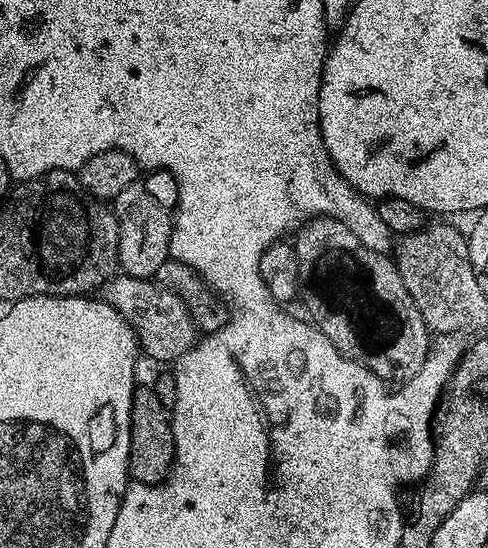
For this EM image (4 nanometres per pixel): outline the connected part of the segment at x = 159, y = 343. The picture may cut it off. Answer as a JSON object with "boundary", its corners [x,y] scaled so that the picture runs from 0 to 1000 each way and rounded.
{"boundary":[[[234,500],[213,513],[211,544],[273,599],[287,641],[314,657],[359,661],[395,633],[408,600],[395,589],[375,547],[346,527],[330,524],[311,509],[287,511],[275,504]]]}

